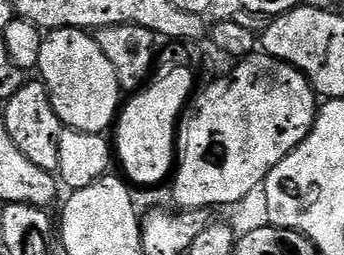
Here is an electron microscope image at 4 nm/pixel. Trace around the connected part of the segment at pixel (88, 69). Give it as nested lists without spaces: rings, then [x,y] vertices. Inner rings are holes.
[[[83,29],[51,30],[42,43],[42,55],[38,55],[38,77],[48,88],[61,126],[83,133],[104,133],[113,128],[122,105],[120,80],[91,32]]]

